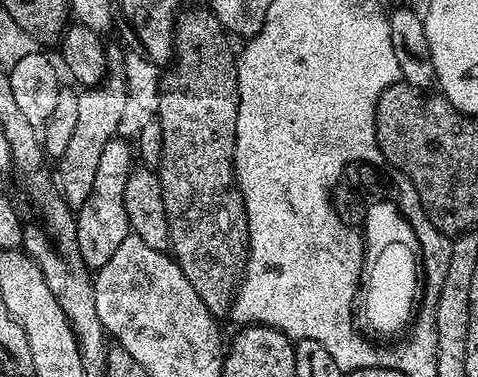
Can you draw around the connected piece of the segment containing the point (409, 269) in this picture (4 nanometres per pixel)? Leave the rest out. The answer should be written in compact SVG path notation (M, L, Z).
M386 199L383 203L375 203L370 206L364 215L364 293L361 299L363 303L363 319L366 325L375 333L389 335L397 333L401 329L408 328L415 315L415 304L417 294L415 289L419 287L419 257L416 253L418 248L416 235L401 213L400 206L391 199Z

